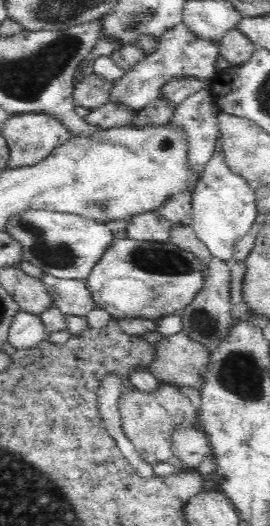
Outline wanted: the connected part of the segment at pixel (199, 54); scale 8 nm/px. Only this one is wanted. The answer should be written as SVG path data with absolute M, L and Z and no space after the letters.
M180 22L178 26L174 26L169 33L162 34L159 42L156 52L148 55L134 68L131 68L121 76L116 88L113 89L110 102L112 102L112 99L118 98L121 102L134 107L135 110L139 110L146 104L150 104L155 98L160 97L162 88L174 78L193 76L193 78L210 80L215 75L219 43L196 37L183 22Z

